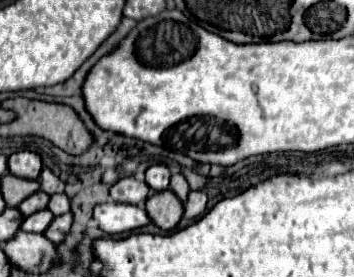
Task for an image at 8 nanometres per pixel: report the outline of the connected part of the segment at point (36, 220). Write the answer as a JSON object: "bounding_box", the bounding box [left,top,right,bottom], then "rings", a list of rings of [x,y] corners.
{"bounding_box":[19,209,53,233],"rings":[[[41,209],[39,213],[33,213],[33,215],[25,217],[21,221],[19,229],[27,231],[27,233],[43,233],[43,229],[47,229],[51,219],[53,219],[53,213],[47,213],[47,209]]]}

